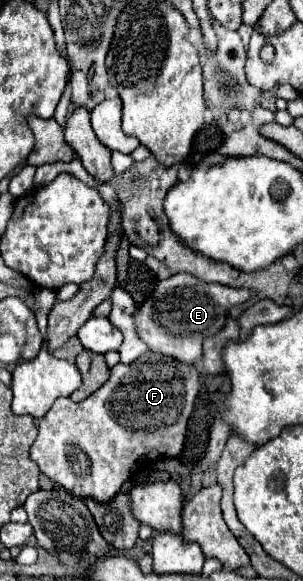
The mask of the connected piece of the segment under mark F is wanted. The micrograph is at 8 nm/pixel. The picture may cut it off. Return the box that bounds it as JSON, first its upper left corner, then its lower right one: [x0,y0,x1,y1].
[30,352,200,502]

